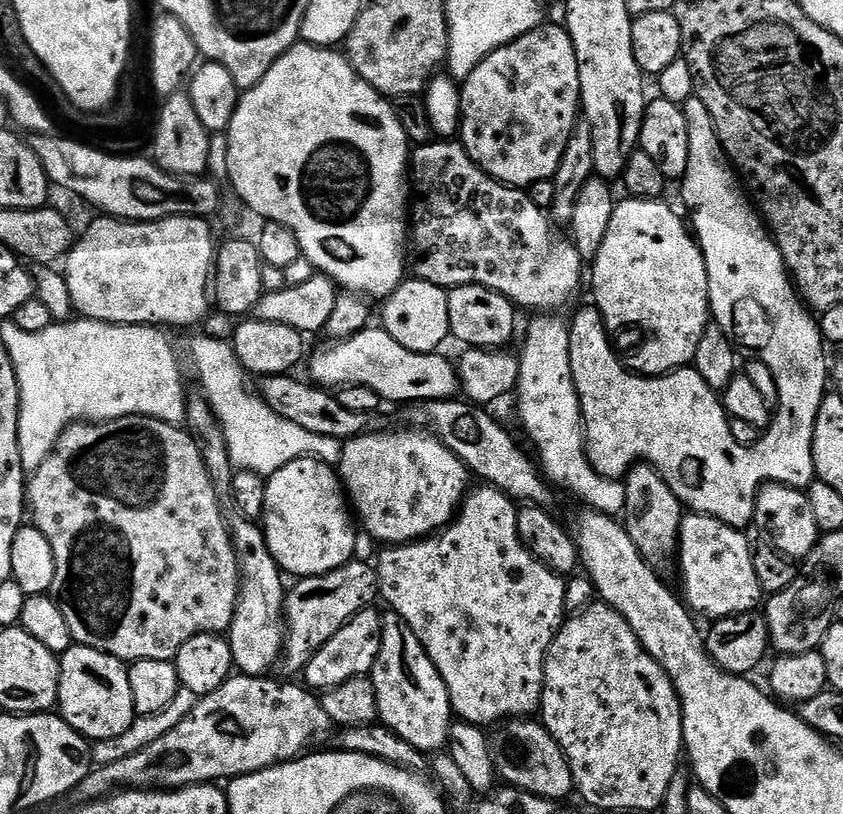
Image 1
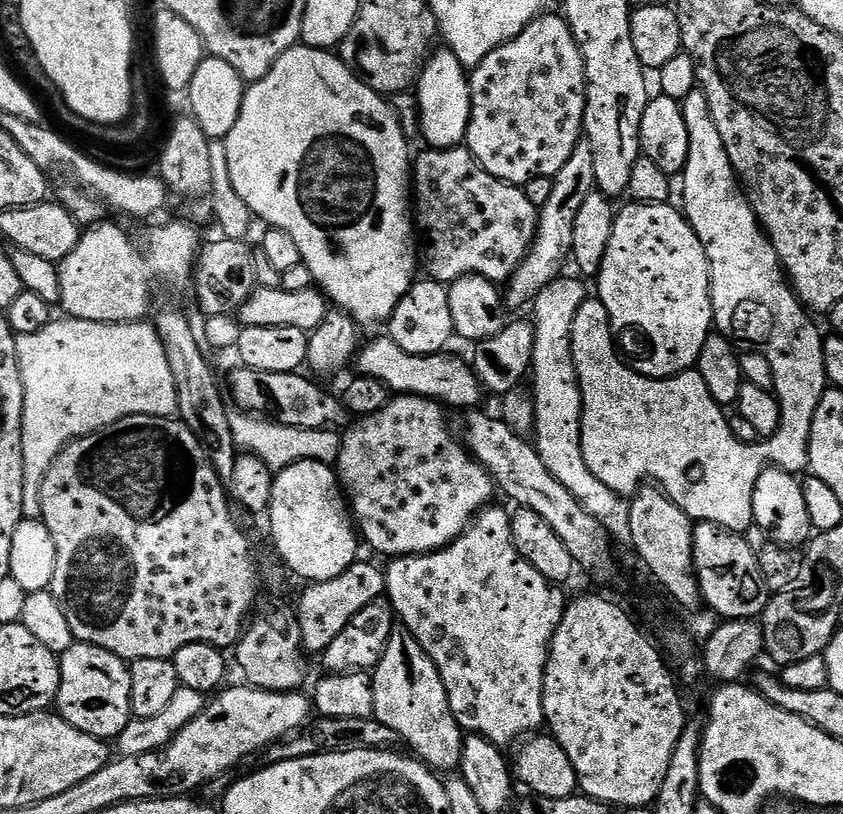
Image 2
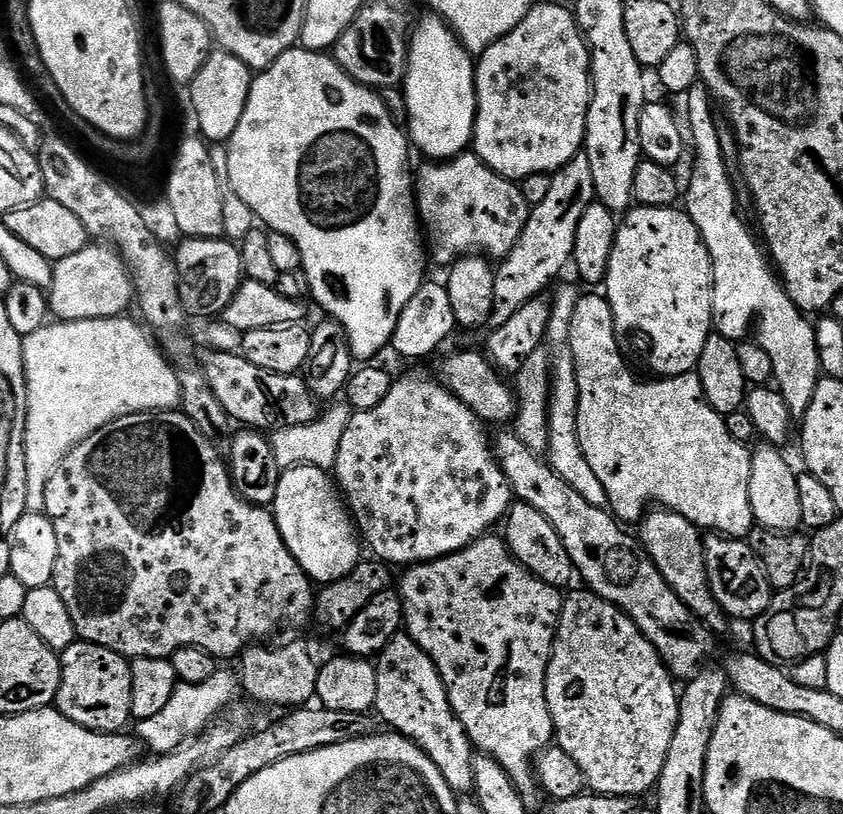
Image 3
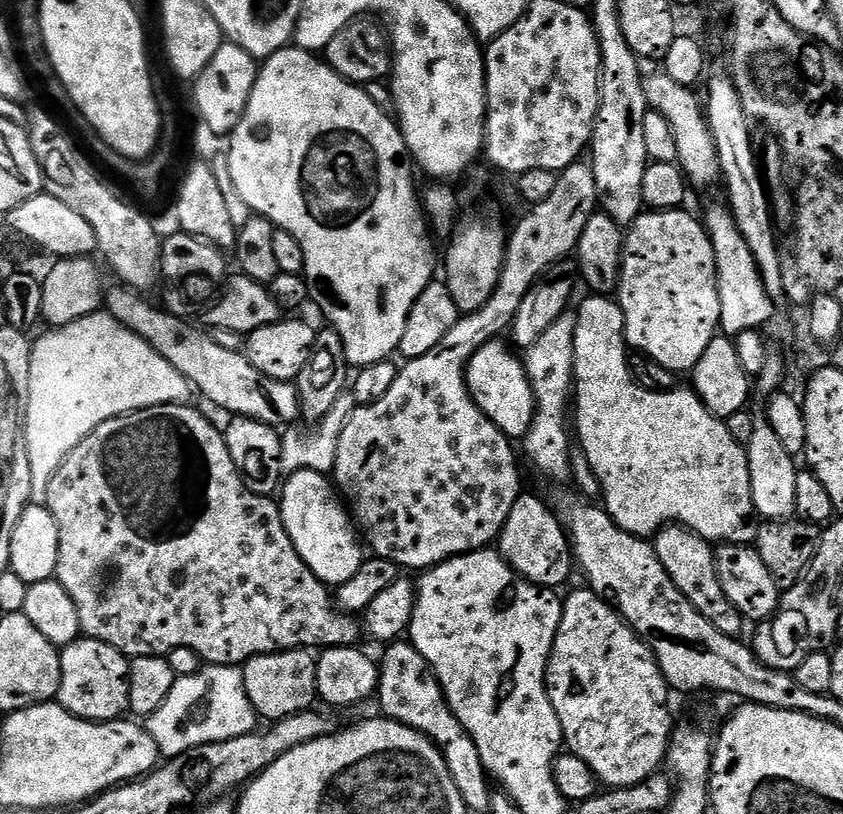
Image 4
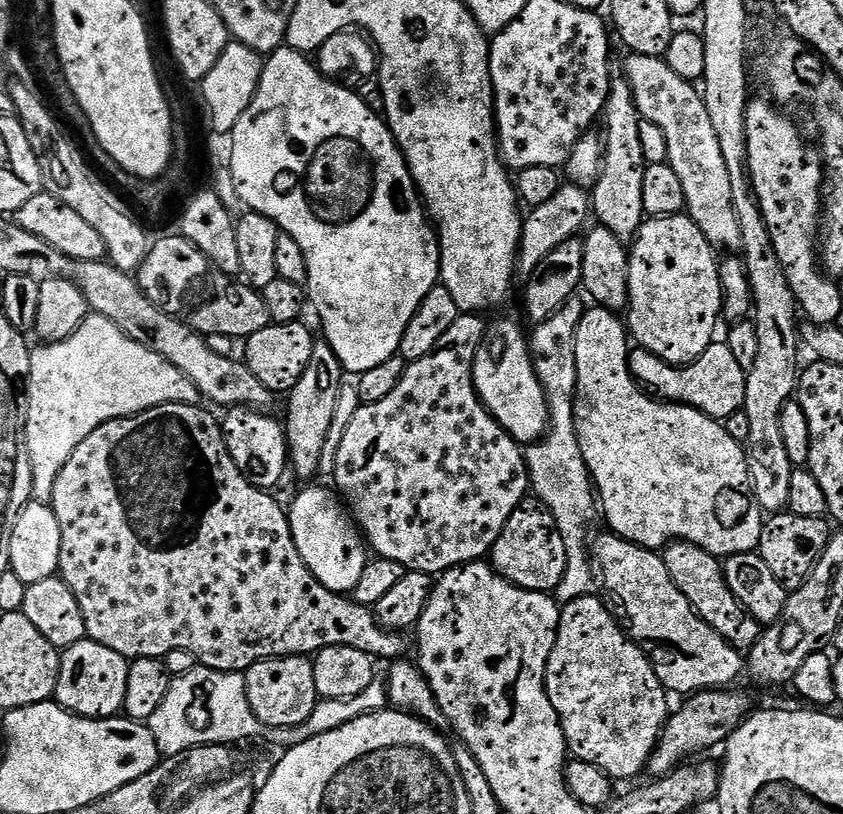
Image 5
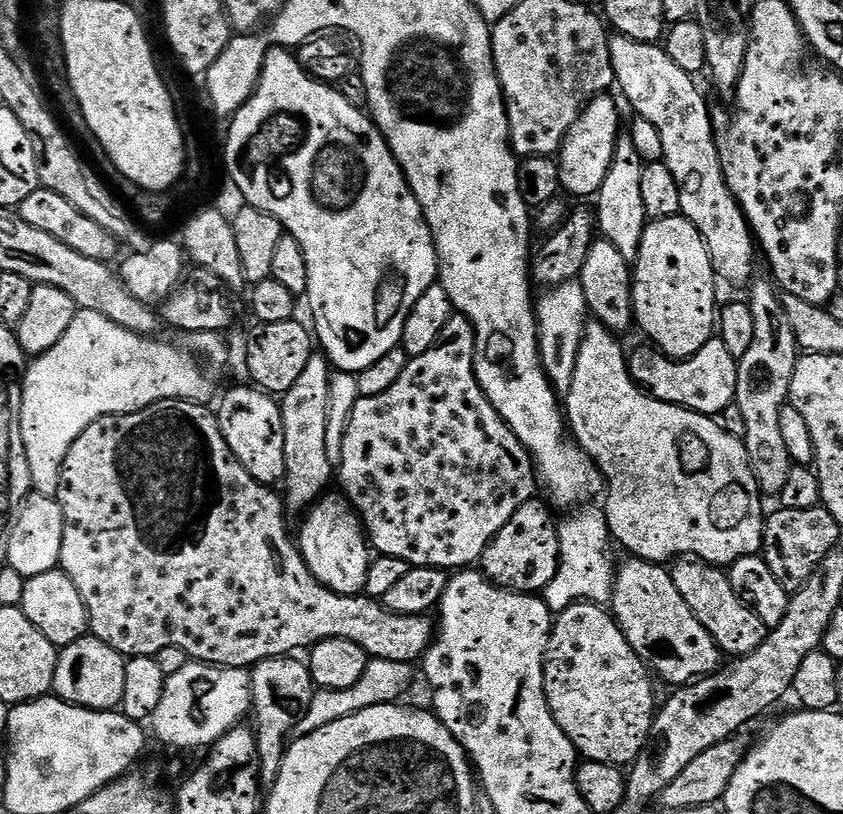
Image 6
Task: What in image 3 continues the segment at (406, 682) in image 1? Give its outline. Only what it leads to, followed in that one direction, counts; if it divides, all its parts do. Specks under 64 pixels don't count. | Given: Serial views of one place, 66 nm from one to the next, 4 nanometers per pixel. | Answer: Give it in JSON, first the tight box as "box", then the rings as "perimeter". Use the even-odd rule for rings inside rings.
{"box":[375,634,476,794],"perimeter":[[[397,634],[375,661],[378,674],[378,698],[375,715],[389,729],[414,742],[442,770],[452,791],[468,794],[476,787],[474,749],[462,722],[448,701],[446,686],[431,658],[407,634]],[[384,719],[384,720],[383,720]]]}

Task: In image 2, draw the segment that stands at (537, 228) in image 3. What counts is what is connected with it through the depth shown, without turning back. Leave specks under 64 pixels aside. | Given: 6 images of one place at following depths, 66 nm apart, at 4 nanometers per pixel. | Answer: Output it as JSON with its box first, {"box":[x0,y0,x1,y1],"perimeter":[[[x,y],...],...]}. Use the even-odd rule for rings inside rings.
{"box":[506,142,595,309],"perimeter":[[[581,142],[577,144],[574,154],[570,154],[566,166],[562,166],[562,170],[558,170],[558,174],[553,179],[550,199],[547,200],[546,206],[538,210],[536,236],[533,237],[524,260],[516,267],[516,273],[512,275],[511,280],[507,281],[506,304],[509,309],[510,307],[520,308],[523,304],[531,305],[537,294],[551,280],[561,275],[560,267],[563,266],[564,260],[566,264],[569,259],[570,249],[574,242],[574,222],[578,218],[578,210],[595,188],[594,154],[586,142]]]}

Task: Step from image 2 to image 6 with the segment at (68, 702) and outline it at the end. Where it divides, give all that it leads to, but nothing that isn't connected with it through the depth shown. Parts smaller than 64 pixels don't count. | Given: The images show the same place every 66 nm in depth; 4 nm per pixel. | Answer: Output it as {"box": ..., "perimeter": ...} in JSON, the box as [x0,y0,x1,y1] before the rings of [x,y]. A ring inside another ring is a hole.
{"box":[52,634,125,712],"perimeter":[[[85,634],[81,640],[59,649],[52,683],[52,692],[59,699],[95,712],[111,712],[119,709],[125,687],[125,657],[118,650],[106,646],[106,642],[102,642],[97,636]]]}

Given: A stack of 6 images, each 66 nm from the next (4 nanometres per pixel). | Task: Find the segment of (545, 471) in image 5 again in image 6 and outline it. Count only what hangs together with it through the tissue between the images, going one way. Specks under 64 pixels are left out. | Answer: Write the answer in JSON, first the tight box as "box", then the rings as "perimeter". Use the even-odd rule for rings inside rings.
{"box":[534,279,617,614],"perimeter":[[[579,279],[547,289],[543,295],[534,304],[540,364],[557,393],[567,394],[574,382],[574,366],[578,366],[578,350],[584,341],[584,330],[590,323],[588,303]],[[584,502],[575,510],[569,511],[565,520],[557,523],[558,542],[560,543],[560,561],[554,578],[544,587],[542,598],[553,614],[565,612],[572,604],[587,602],[607,605],[616,587],[617,565],[612,565],[612,556],[608,547],[613,547],[612,533],[608,531],[608,519],[604,517],[603,507],[599,503]]]}

